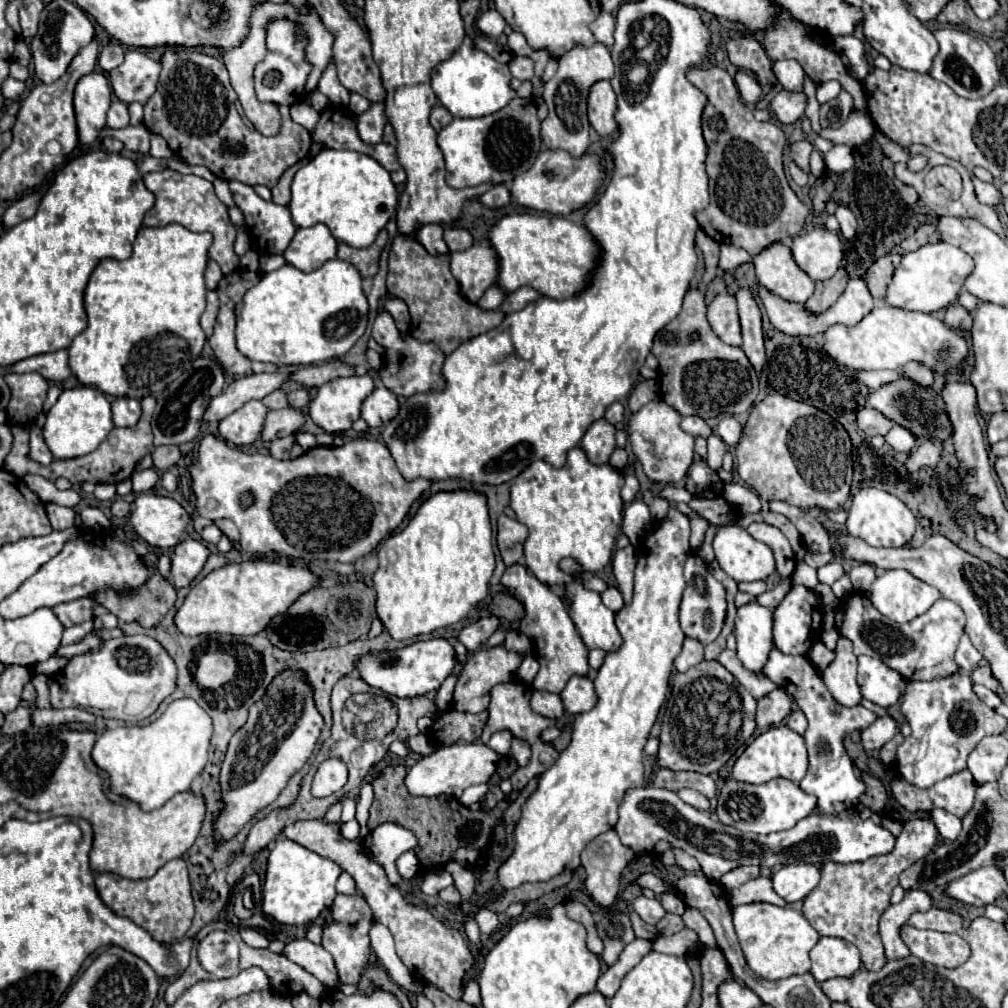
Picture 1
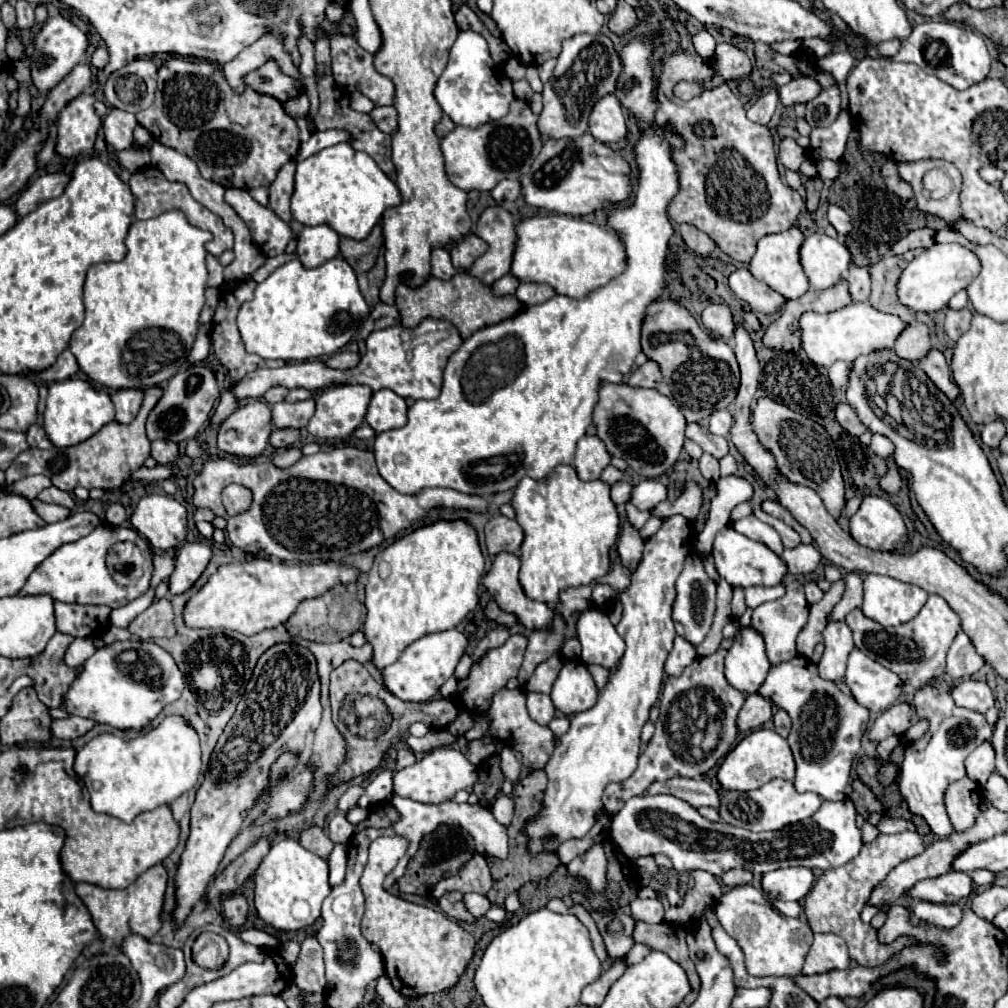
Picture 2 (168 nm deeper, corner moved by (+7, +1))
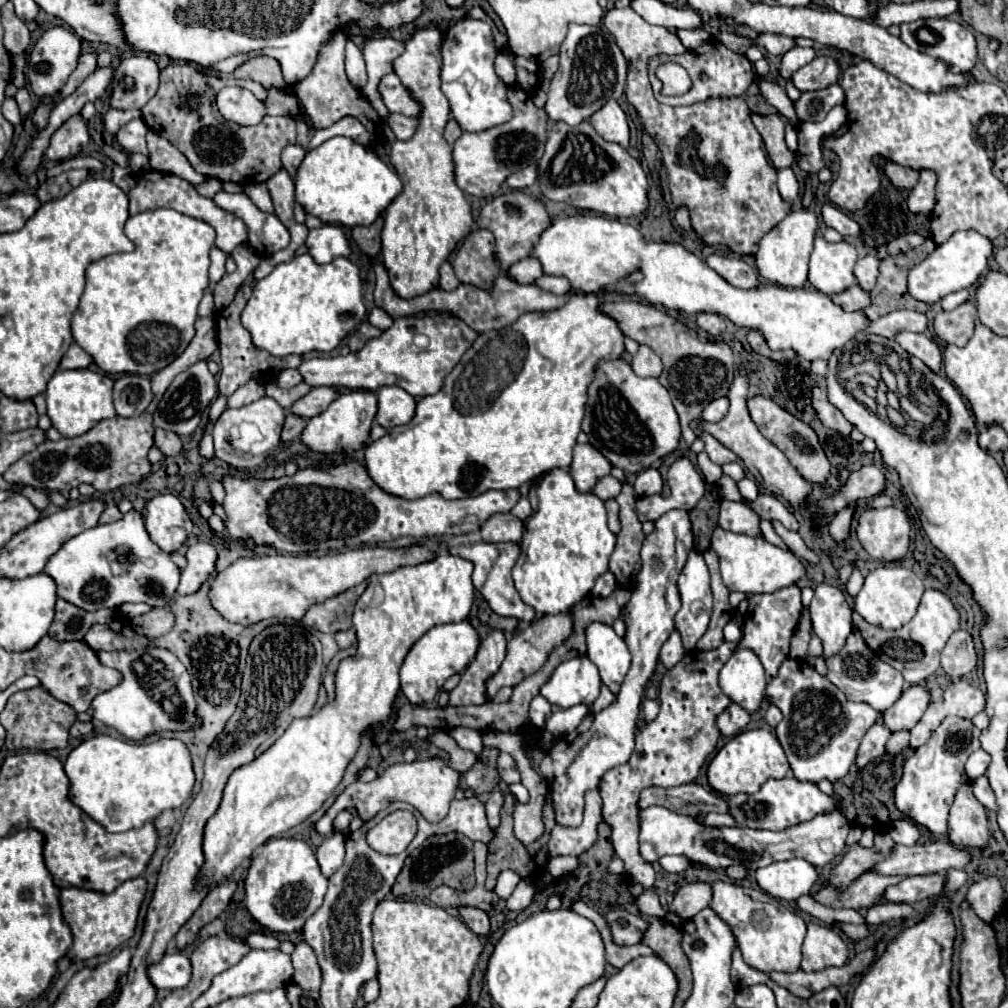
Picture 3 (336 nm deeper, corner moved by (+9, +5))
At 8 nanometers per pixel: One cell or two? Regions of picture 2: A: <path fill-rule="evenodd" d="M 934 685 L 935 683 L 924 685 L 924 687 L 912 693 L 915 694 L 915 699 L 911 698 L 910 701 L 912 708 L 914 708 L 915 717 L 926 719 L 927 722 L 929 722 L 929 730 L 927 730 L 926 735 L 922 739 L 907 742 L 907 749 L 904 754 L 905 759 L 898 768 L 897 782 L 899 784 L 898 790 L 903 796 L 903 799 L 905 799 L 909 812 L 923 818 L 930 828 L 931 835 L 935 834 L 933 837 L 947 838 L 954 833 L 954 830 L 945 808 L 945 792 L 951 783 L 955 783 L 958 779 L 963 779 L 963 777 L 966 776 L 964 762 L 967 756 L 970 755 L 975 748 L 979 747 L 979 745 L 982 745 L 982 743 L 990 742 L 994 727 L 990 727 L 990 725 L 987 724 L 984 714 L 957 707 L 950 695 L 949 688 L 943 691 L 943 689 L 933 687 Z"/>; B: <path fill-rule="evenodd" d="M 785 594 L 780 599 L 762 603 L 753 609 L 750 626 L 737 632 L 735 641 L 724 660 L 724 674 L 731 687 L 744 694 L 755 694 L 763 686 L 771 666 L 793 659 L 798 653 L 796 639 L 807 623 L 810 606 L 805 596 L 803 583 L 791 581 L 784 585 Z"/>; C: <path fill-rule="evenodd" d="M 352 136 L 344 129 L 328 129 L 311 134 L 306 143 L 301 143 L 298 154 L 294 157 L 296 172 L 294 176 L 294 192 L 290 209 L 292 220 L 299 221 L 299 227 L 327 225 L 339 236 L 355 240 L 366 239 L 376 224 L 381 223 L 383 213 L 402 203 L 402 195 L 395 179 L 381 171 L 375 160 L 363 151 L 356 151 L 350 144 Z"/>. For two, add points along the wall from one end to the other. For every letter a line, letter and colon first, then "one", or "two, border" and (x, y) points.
A: one
B: two, border (750, 627), (762, 638), (766, 658), (771, 665)
C: two, border (349, 142), (337, 142), (321, 148), (303, 160), (296, 162)

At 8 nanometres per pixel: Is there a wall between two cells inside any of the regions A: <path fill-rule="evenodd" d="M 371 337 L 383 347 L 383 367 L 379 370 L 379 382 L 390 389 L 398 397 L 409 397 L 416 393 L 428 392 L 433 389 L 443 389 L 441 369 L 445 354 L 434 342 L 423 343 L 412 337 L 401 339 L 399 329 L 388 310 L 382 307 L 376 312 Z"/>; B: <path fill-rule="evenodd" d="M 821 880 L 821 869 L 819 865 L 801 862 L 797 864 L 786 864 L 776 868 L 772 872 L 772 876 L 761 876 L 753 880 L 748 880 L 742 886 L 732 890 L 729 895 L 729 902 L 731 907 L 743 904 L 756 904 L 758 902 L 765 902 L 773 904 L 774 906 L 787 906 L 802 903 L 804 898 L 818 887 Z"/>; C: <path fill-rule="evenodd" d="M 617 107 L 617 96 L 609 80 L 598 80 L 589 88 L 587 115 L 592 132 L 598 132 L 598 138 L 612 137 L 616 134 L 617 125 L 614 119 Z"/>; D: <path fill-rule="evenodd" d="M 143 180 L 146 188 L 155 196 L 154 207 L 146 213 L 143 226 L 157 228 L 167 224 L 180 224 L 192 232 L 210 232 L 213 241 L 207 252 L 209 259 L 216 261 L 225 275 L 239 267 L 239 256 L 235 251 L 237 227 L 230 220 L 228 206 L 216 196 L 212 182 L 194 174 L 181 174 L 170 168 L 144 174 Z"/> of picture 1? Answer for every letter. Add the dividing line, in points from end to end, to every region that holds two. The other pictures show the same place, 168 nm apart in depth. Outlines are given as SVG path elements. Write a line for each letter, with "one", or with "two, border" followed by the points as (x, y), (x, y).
A: one
B: two, border (771, 876), (773, 890), (787, 904)
C: one
D: one

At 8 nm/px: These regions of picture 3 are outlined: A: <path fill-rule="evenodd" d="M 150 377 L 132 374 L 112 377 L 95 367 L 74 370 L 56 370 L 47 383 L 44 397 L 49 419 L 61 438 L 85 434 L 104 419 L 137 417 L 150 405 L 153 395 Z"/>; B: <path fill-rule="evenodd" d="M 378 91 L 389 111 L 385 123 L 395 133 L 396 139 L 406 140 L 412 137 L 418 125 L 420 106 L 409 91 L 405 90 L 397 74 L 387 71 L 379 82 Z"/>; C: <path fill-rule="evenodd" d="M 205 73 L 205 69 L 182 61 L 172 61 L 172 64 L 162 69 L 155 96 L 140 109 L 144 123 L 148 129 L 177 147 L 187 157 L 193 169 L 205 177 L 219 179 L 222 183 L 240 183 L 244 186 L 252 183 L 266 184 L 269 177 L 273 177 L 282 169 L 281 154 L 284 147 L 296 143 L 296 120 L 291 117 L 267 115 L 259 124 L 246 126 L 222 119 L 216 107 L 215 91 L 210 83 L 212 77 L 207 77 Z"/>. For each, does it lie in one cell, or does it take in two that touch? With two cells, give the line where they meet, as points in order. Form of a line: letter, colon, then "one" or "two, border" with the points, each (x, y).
A: two, border (115, 377), (111, 397), (116, 415)
B: two, border (389, 112), (401, 112), (416, 118)
C: one

